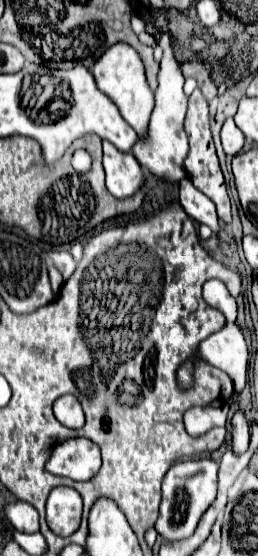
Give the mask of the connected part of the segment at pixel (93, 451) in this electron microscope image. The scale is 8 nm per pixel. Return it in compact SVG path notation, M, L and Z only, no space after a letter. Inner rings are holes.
M68 438L52 448L46 470L72 480L90 480L100 468L100 448L88 438Z

